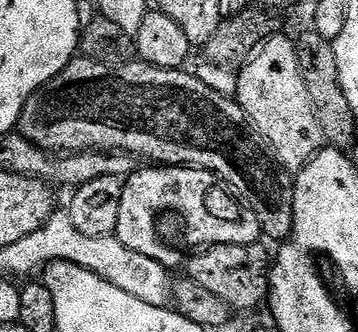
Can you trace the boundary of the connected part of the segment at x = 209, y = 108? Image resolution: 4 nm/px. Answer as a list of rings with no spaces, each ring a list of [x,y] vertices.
[[[80,55],[77,56],[75,59],[71,61],[65,69],[63,69],[62,72],[60,72],[57,77],[54,79],[50,79],[47,83],[45,83],[42,88],[37,91],[33,97],[31,97],[30,100],[26,103],[26,107],[22,111],[22,115],[20,116],[20,123],[18,126],[18,132],[20,136],[24,137],[27,141],[30,143],[34,143],[36,146],[39,147],[39,149],[46,149],[50,153],[58,153],[61,155],[67,155],[69,153],[90,153],[93,151],[103,151],[105,153],[128,153],[133,154],[137,158],[143,159],[145,157],[145,162],[148,163],[155,163],[157,166],[160,167],[191,167],[193,169],[208,169],[211,171],[211,173],[215,173],[217,178],[225,186],[231,187],[243,200],[246,202],[246,205],[253,209],[253,211],[256,212],[258,215],[258,219],[260,220],[260,227],[263,233],[263,236],[265,238],[267,237],[273,237],[274,240],[276,240],[276,243],[283,242],[285,239],[291,238],[292,235],[292,228],[293,228],[293,211],[294,211],[294,195],[296,194],[296,183],[293,177],[293,174],[289,172],[289,170],[285,169],[283,165],[281,165],[278,158],[276,158],[275,153],[272,151],[271,145],[269,145],[268,140],[265,139],[265,137],[262,135],[262,131],[260,129],[256,128],[256,124],[254,124],[251,119],[246,115],[246,111],[243,109],[243,107],[240,106],[239,101],[227,97],[224,94],[220,94],[218,91],[214,91],[214,87],[208,86],[206,83],[203,82],[203,80],[200,78],[199,75],[197,75],[195,72],[188,73],[189,71],[185,71],[184,69],[163,69],[162,67],[154,67],[153,65],[148,65],[145,63],[145,61],[139,60],[139,59],[132,59],[129,60],[127,63],[109,63],[106,61],[91,61],[86,56]]]

